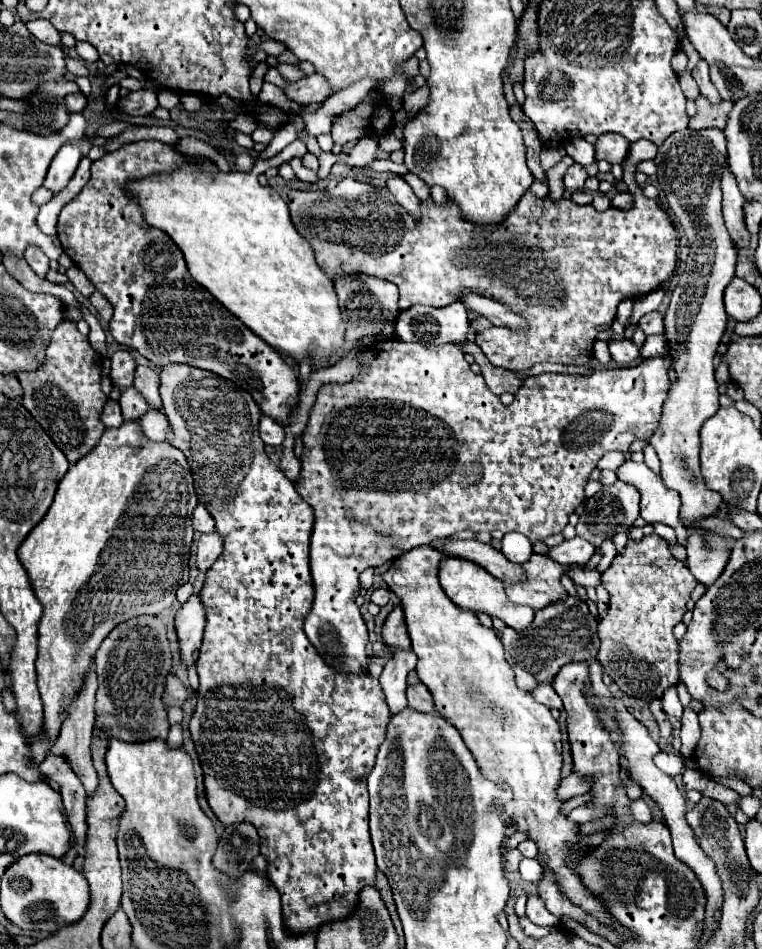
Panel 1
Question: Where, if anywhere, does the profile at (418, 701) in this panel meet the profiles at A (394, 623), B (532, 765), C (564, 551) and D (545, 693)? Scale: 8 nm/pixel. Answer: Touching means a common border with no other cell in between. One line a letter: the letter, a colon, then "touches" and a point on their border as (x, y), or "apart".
A: apart
B: touches (431, 695)
C: apart
D: apart

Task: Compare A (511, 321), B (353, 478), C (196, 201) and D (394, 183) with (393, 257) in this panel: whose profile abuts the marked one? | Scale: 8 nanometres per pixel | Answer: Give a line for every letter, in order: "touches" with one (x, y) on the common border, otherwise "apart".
A: touches (497, 302)
B: touches (415, 341)
C: touches (307, 242)
D: touches (404, 208)

